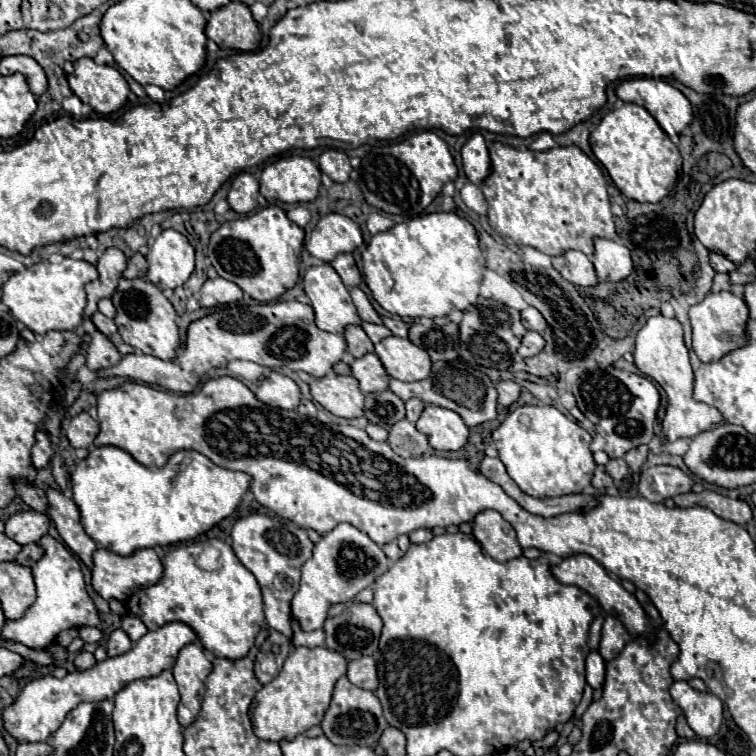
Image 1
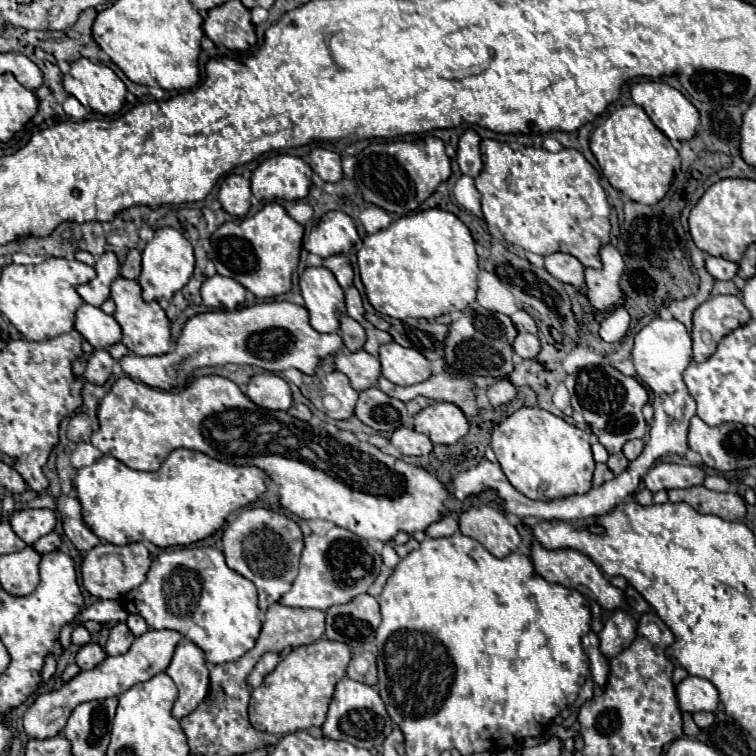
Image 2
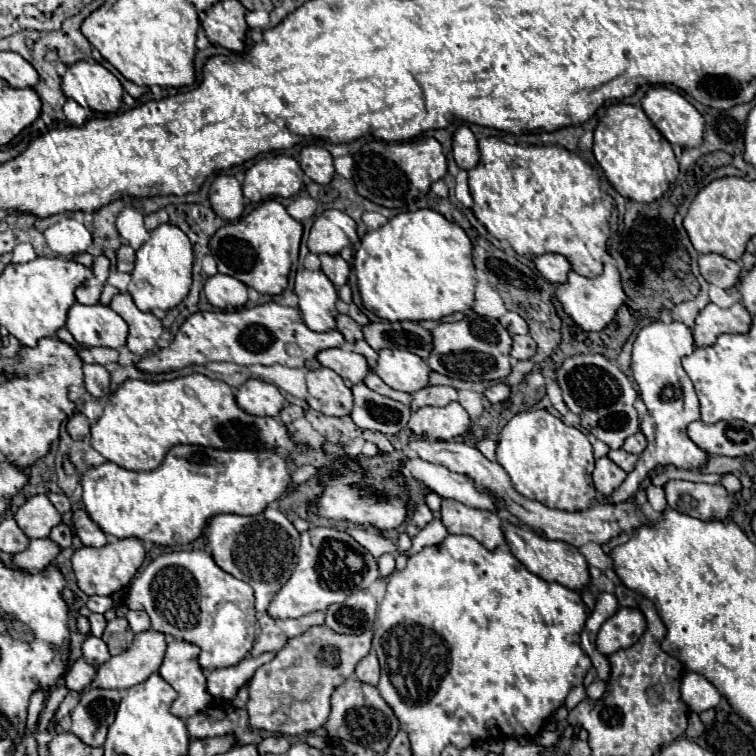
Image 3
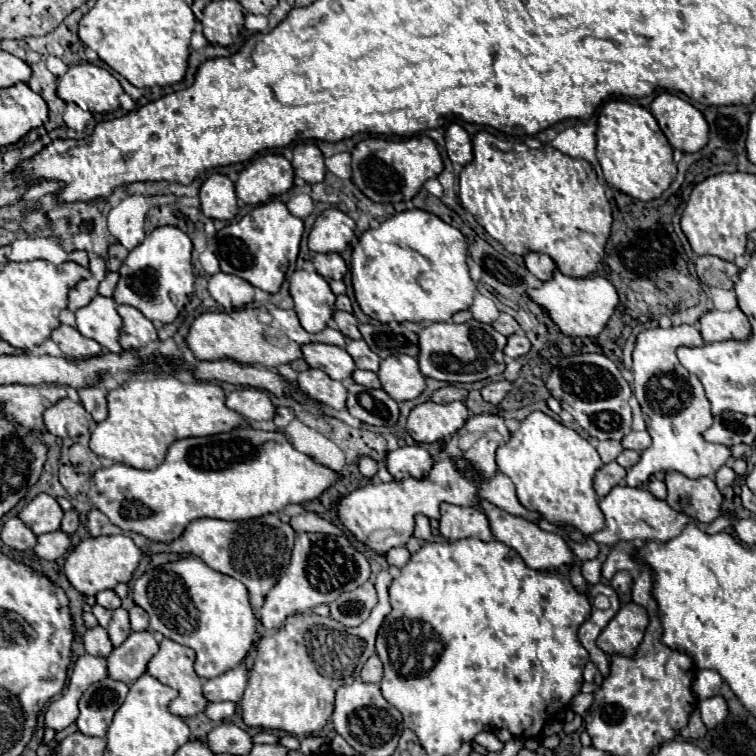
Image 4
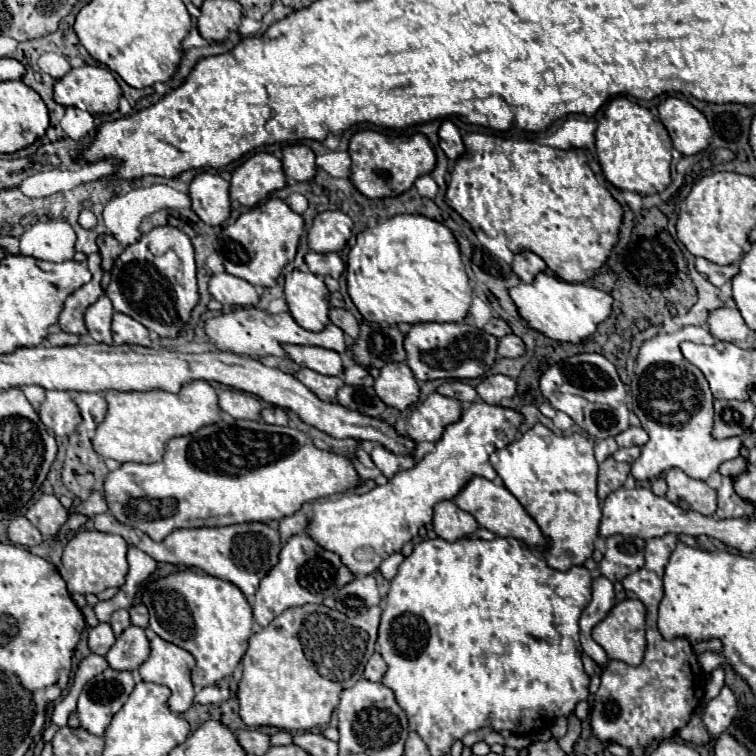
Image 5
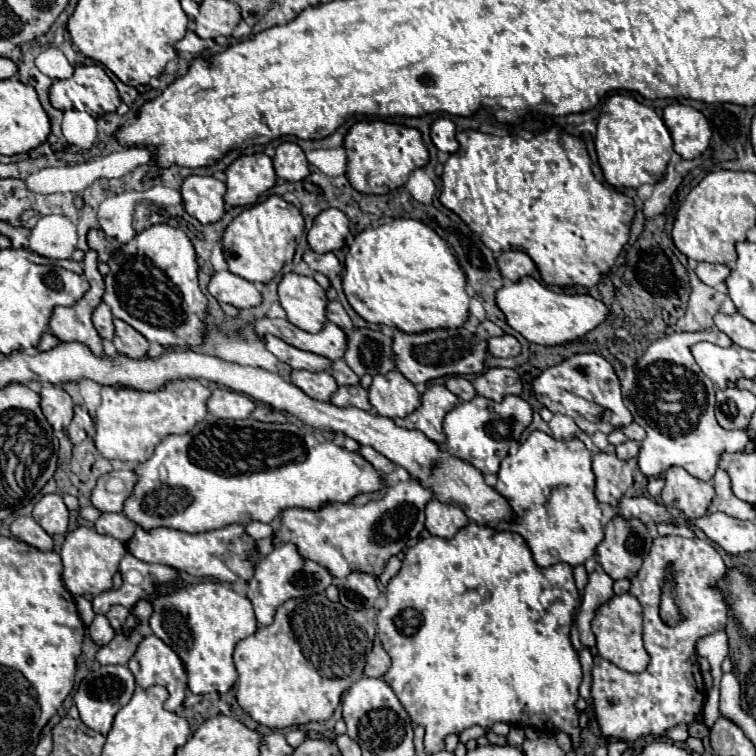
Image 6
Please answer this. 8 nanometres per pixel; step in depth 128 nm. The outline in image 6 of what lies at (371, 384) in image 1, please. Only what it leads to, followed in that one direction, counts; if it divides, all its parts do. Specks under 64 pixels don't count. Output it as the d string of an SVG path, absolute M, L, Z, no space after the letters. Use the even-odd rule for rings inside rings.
M264 336L262 338L264 348L268 352L272 352L280 362L286 362L292 370L310 370L310 372L320 372L320 370L328 370L330 368L330 360L312 352L304 352L298 350L290 344L286 344L284 340L276 338L276 336Z

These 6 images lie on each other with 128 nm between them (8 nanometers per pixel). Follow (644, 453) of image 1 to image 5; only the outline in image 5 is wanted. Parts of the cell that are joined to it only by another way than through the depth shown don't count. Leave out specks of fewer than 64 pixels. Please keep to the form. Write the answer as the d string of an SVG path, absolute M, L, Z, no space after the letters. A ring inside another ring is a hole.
M630 426L628 430L624 430L616 436L616 442L618 442L618 446L634 446L634 444L644 446L648 442L648 434L646 434L644 428Z

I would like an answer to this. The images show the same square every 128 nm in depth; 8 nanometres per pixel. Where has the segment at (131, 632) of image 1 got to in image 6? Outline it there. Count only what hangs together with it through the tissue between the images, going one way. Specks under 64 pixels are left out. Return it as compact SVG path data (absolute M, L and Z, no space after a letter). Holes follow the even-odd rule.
M140 600L140 602L136 602L136 604L134 604L132 612L136 614L136 618L138 618L138 620L148 620L148 618L152 616L152 604L150 604L148 600Z

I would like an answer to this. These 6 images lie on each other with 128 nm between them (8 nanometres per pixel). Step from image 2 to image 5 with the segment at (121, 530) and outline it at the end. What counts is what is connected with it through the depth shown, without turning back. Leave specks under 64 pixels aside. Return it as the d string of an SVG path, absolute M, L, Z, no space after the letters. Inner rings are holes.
M226 414L198 432L168 440L164 458L154 464L126 462L110 472L104 496L114 518L160 542L178 528L212 528L242 522L282 520L296 514L304 504L332 494L342 494L360 484L352 460L332 450L320 450L312 440L290 426L270 426L264 420L236 420Z

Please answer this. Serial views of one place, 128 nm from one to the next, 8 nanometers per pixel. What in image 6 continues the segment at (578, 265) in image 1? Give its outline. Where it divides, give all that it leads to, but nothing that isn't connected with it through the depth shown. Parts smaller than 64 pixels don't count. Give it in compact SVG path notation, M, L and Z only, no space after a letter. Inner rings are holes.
M510 250L510 252L502 252L498 258L496 258L496 264L500 268L500 274L510 280L510 282L518 282L520 278L524 276L530 276L536 266L534 262L520 250Z

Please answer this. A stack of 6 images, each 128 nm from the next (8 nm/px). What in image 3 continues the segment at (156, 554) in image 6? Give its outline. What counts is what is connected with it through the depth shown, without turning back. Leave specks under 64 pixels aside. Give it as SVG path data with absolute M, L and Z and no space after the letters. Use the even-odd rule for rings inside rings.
M266 508L258 516L218 514L208 520L204 538L214 562L228 574L250 584L256 596L256 612L262 616L274 594L286 584L294 570L294 556L300 546L300 534L292 522L278 510Z

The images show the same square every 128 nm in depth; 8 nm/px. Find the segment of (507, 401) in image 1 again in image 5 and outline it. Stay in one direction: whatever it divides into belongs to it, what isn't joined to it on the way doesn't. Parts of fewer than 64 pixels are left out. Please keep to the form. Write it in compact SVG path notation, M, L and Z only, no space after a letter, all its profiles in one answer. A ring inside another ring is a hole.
M492 374L476 386L478 396L488 404L500 404L504 398L516 396L516 380L504 374Z

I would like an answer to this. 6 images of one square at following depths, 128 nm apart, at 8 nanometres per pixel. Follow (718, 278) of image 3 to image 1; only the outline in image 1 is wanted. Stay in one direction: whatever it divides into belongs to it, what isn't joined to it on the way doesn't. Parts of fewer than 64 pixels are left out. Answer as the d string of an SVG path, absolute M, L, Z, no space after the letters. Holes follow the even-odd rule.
M716 252L710 254L710 264L712 264L712 268L714 268L716 272L726 272L726 274L730 274L732 270L736 270L736 264L734 264L734 262L730 262L726 256L716 254Z

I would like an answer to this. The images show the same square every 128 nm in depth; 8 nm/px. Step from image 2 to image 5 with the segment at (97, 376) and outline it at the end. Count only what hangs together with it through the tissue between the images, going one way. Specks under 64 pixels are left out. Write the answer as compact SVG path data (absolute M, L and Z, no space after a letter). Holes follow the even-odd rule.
M82 392L78 398L76 398L76 406L84 418L84 422L92 428L92 426L98 426L102 420L104 420L104 414L106 414L106 400L102 398L102 394L86 394Z

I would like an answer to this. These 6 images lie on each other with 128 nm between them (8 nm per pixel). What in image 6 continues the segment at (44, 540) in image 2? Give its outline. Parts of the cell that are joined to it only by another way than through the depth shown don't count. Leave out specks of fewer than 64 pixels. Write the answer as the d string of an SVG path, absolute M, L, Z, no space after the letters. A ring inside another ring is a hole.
M134 468L114 470L108 474L102 474L98 478L98 484L92 492L90 502L100 512L122 512L124 500L132 494L134 486L136 486Z

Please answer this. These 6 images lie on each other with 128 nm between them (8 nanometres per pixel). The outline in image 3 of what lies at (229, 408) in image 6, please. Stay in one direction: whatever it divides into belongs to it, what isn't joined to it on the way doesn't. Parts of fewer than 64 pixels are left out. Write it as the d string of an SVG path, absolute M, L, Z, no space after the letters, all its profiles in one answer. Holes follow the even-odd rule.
M252 378L236 390L236 402L240 408L244 408L244 412L252 416L276 418L284 406L284 396L278 392L276 386Z

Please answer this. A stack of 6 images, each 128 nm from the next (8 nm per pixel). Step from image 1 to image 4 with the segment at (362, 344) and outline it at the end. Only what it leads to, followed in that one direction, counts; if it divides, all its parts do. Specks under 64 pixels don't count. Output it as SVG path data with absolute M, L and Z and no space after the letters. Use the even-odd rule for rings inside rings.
M334 312L334 322L338 324L338 330L348 336L348 338L360 338L360 332L358 332L358 320L354 318L354 314L348 314L348 312Z

